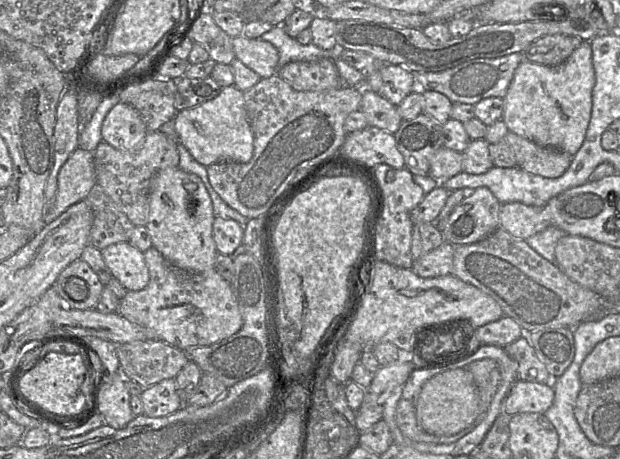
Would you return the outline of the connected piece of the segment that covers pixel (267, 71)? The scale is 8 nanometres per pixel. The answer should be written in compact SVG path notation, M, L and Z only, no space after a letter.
M244 36L232 38L232 46L237 59L255 71L261 78L269 78L279 70L279 53L268 41Z

